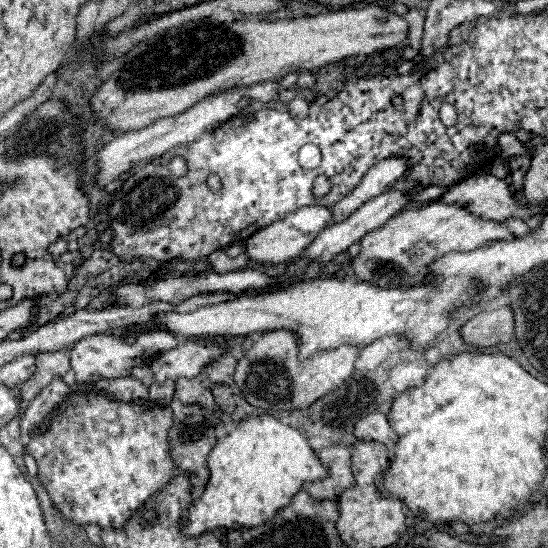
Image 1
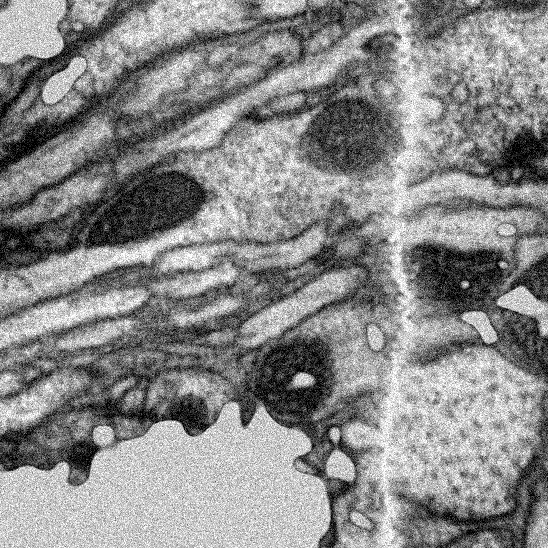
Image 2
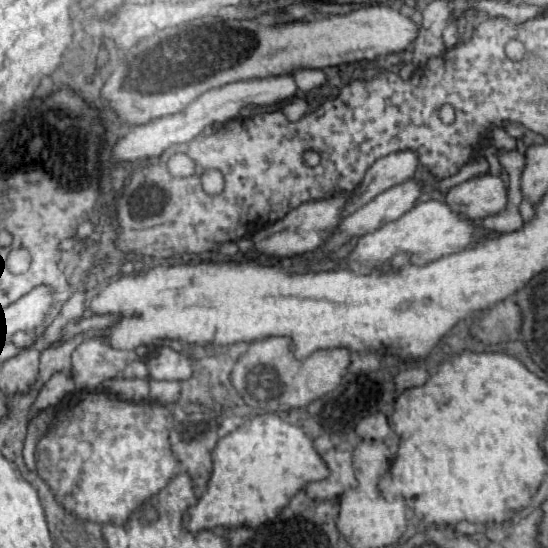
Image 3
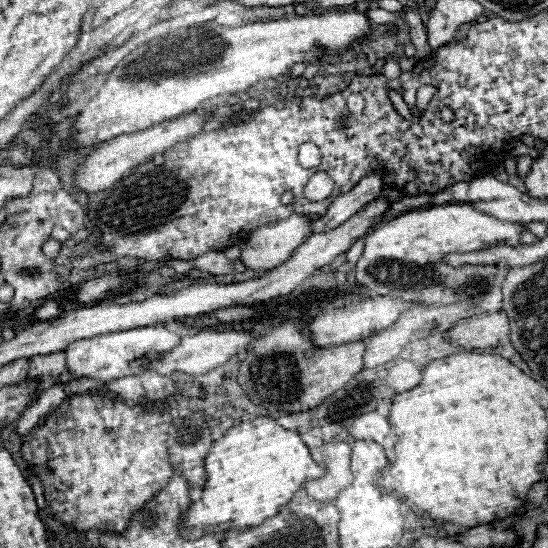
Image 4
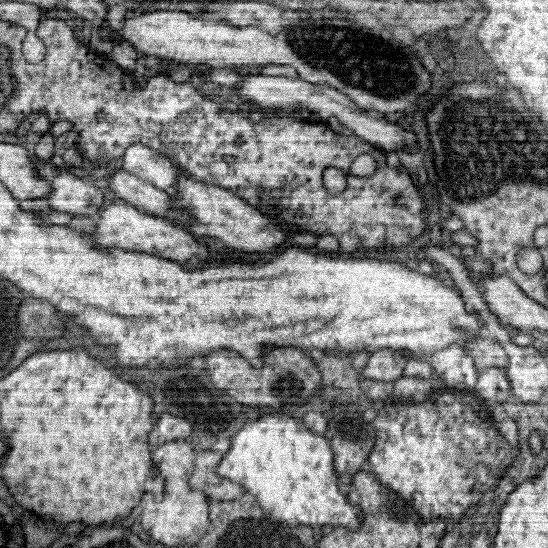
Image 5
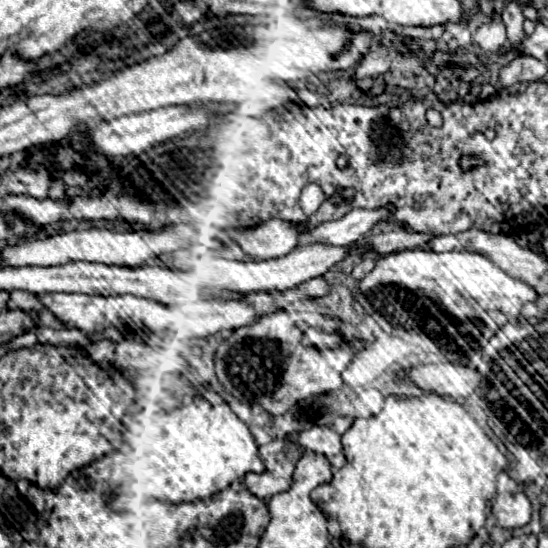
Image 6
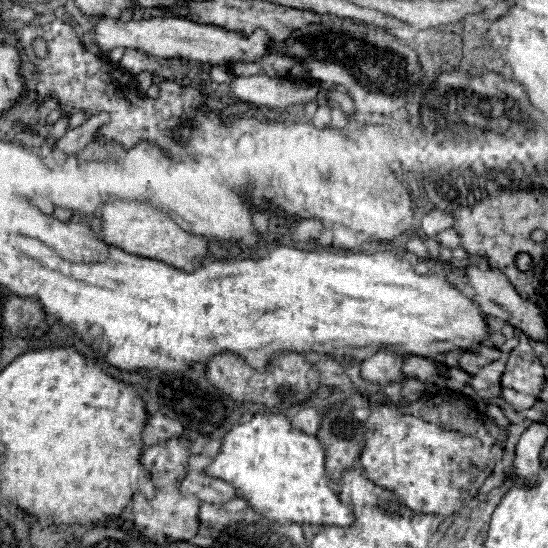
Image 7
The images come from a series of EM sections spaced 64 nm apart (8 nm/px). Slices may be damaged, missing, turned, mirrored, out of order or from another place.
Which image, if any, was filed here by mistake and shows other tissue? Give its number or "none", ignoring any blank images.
none

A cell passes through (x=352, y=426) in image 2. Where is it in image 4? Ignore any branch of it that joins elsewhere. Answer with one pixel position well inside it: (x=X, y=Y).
(x=369, y=427)

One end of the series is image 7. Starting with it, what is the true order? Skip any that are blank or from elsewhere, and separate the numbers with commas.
7, 5, 3, 1, 4, 6, 2

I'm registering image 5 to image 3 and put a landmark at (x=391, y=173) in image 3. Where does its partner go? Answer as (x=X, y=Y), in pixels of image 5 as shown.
(x=156, y=173)

